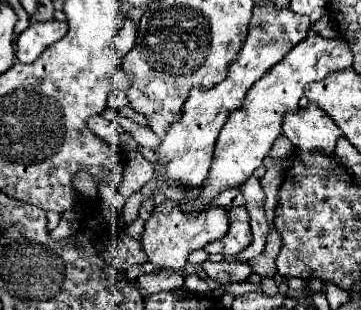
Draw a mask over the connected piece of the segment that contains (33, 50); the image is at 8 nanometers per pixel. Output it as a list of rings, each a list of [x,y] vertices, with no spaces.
[[[52,19],[52,21],[34,21],[28,29],[24,29],[20,35],[18,35],[18,39],[16,39],[16,57],[18,57],[18,61],[20,63],[34,63],[40,55],[42,55],[42,51],[50,45],[50,43],[56,43],[56,41],[60,41],[64,35],[66,35],[66,31],[68,31],[68,25],[64,23],[64,21],[56,21],[56,19]]]

